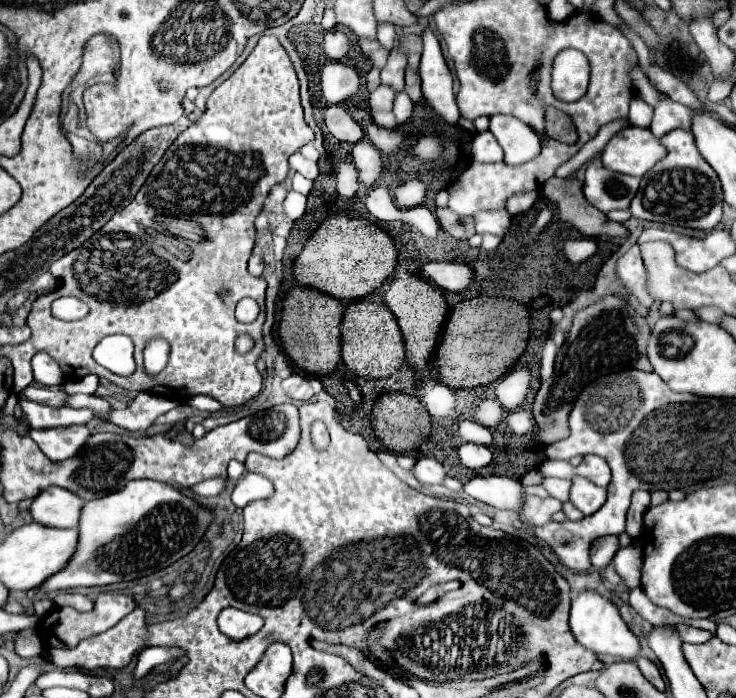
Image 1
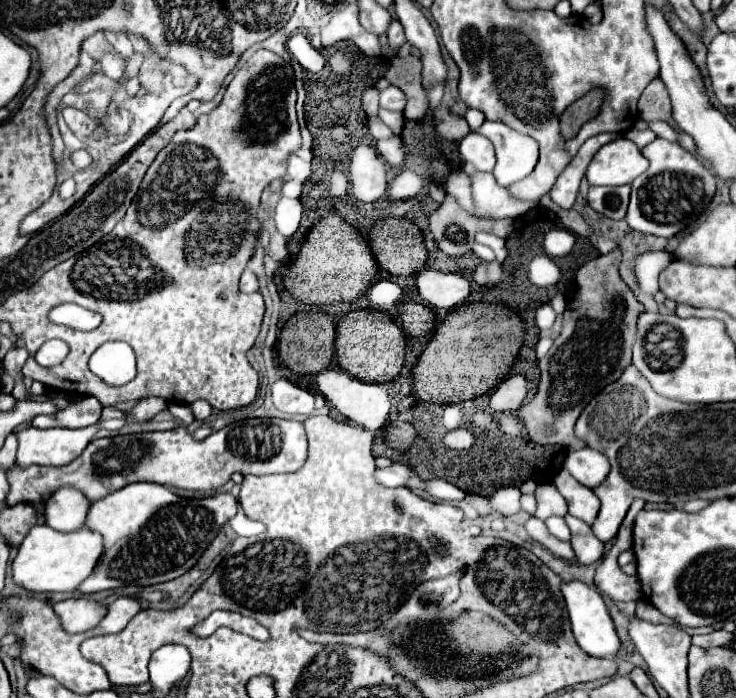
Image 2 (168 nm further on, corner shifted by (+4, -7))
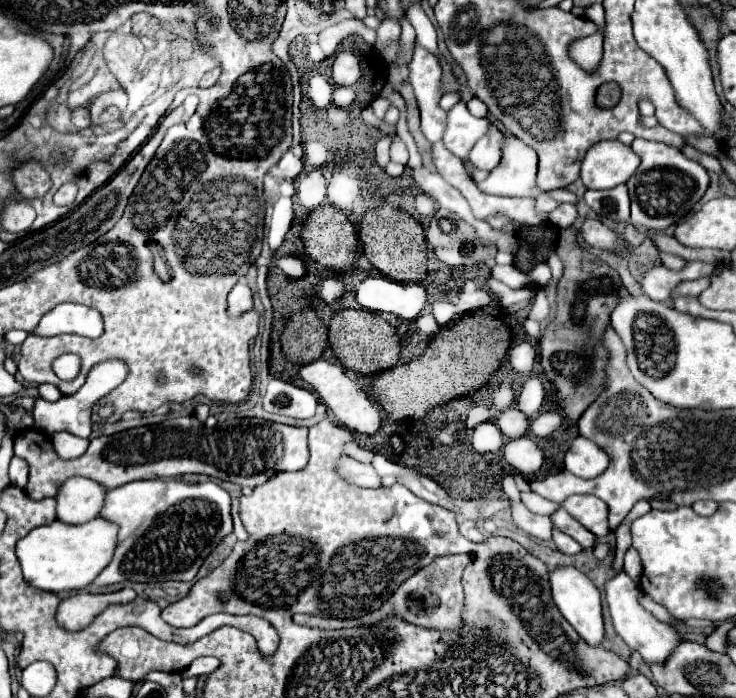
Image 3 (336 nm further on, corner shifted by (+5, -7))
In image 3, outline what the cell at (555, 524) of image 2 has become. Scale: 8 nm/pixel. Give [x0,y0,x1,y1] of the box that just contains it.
[552,528,582,554]

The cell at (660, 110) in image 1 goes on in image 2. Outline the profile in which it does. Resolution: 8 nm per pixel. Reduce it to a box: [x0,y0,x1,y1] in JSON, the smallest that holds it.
[624,128,655,148]

